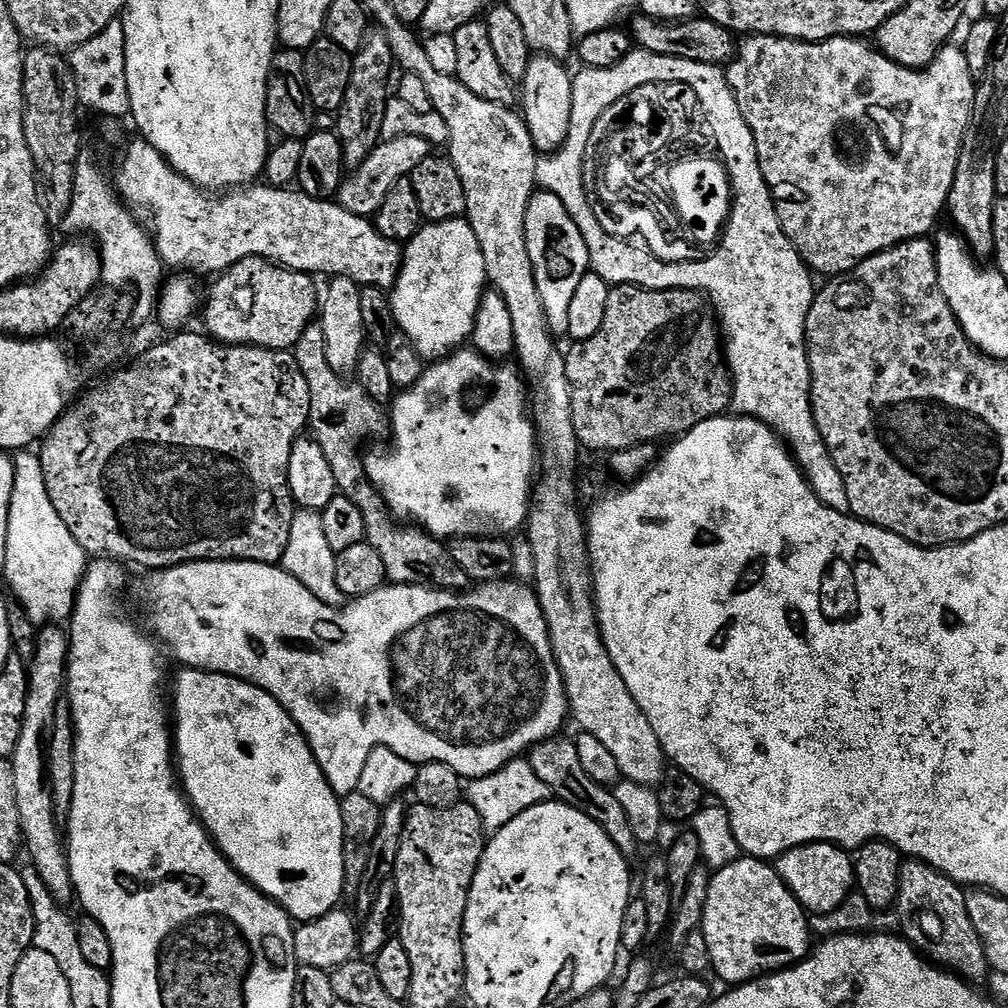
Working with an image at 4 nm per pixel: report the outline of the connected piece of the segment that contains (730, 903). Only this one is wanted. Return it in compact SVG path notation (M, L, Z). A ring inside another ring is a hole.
M741 858L730 866L719 869L710 882L710 894L706 898L702 931L706 946L710 946L711 971L717 972L728 986L739 986L765 975L791 968L808 957L814 947L814 933L810 916L798 902L788 883L776 873L771 863L755 858Z

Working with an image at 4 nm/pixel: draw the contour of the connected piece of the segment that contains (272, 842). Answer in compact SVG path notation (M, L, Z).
M181 667L180 672L180 728L178 724L178 776L182 787L204 829L220 848L220 853L236 868L236 871L253 884L263 896L276 901L293 921L307 922L322 918L322 914L333 911L344 896L344 831L342 830L341 797L330 786L322 766L314 758L308 739L294 722L294 718L274 699L269 692L256 684L239 680L226 674L204 672L200 668Z

